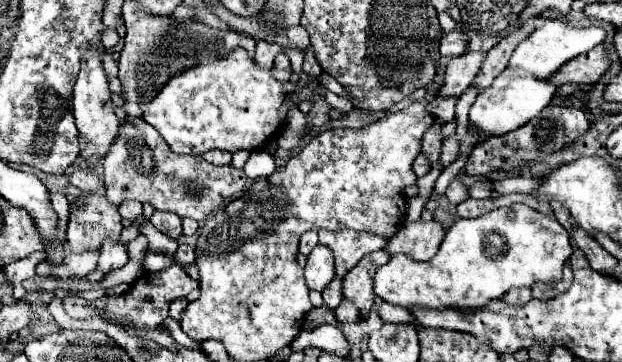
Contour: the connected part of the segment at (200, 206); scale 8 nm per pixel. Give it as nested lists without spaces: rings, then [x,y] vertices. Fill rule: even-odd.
[[[136,119],[120,129],[120,137],[104,157],[104,189],[106,197],[120,205],[126,199],[152,203],[154,209],[174,211],[176,215],[204,221],[214,209],[222,207],[234,195],[240,195],[248,177],[244,169],[222,165],[216,167],[200,155],[178,155],[168,149],[158,131],[144,119]]]

